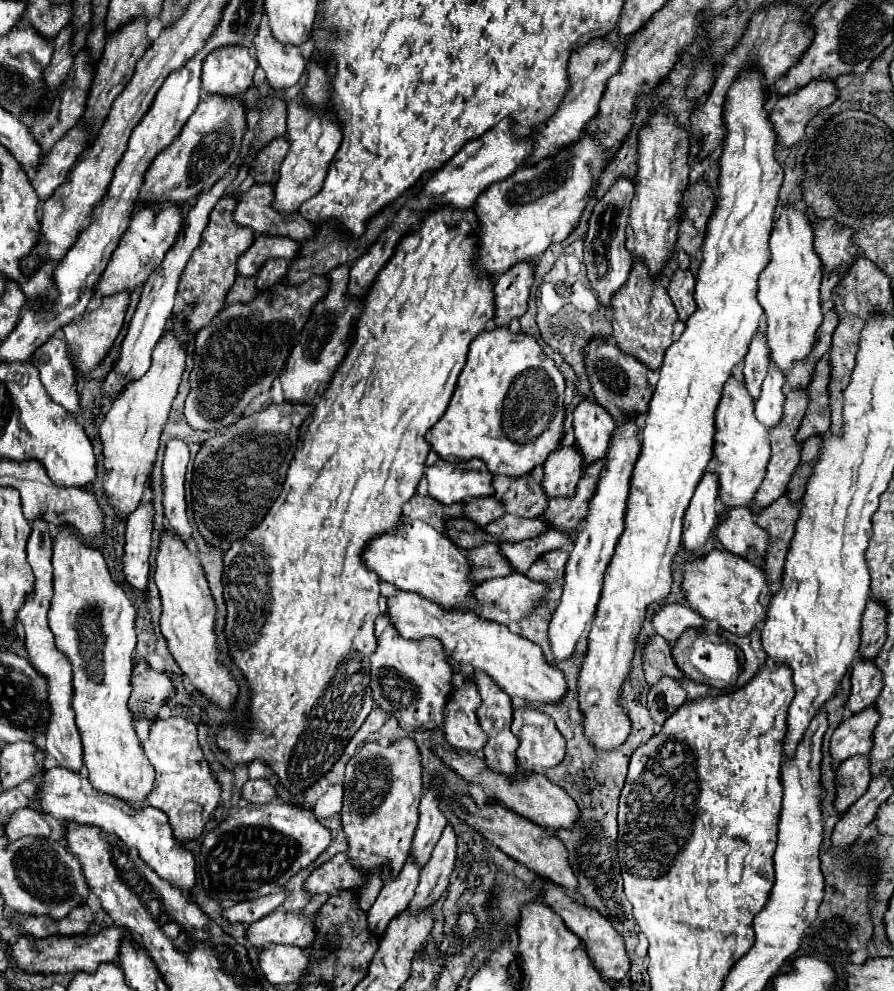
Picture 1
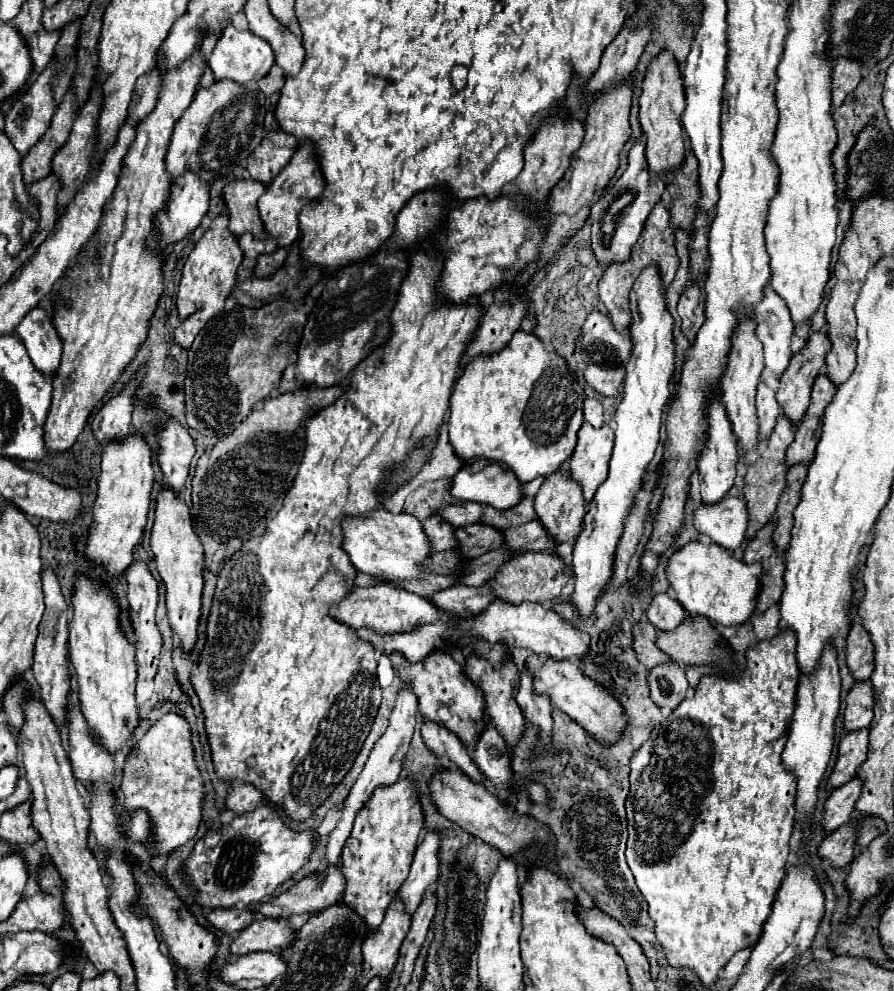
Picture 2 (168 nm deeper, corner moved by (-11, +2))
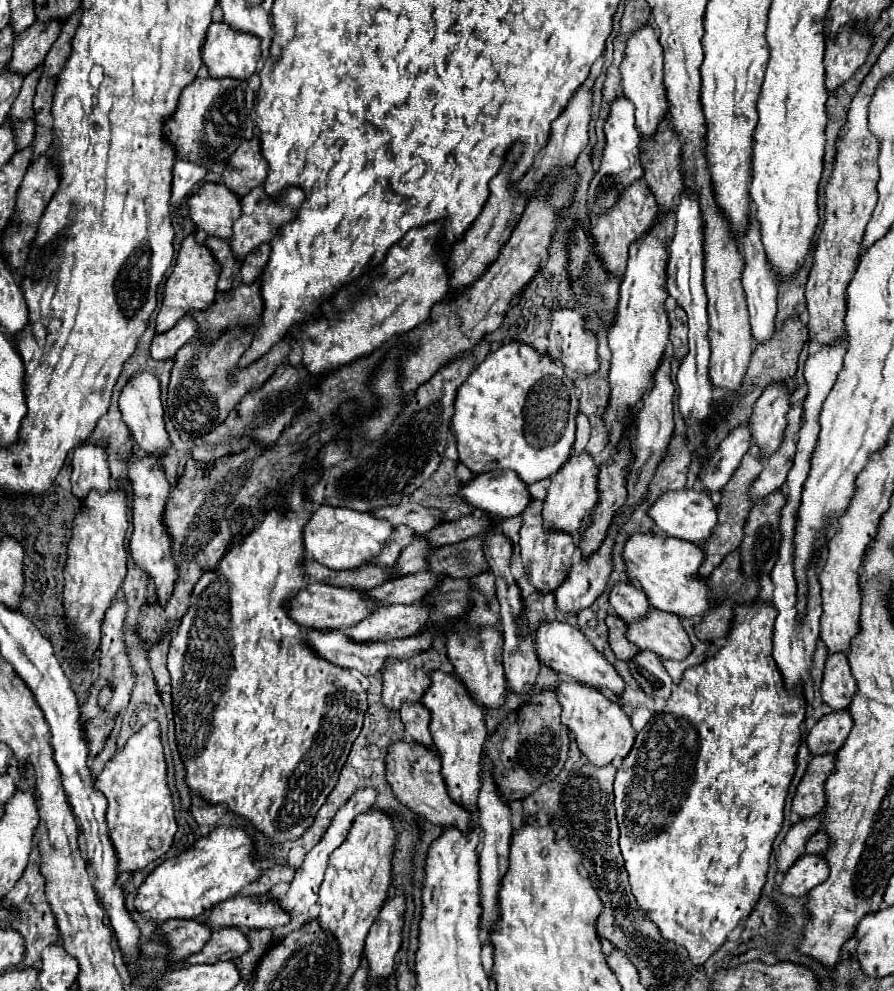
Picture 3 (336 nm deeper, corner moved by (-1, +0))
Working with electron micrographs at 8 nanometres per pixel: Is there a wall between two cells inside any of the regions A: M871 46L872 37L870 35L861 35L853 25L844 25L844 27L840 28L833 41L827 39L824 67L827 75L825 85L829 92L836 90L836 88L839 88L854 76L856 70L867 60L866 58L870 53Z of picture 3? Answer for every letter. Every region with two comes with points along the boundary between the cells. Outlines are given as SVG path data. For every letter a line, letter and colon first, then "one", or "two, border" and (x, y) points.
A: one

